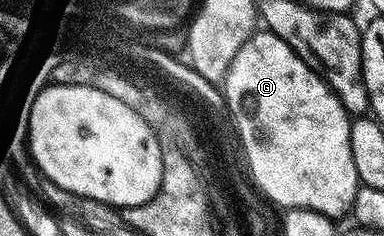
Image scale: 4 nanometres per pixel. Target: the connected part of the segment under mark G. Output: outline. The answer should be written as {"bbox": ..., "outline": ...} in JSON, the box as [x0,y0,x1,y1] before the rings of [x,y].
{"bbox":[229,32,358,220],"outline":[[[255,32],[245,41],[243,48],[239,48],[239,52],[235,54],[233,63],[233,73],[229,79],[229,96],[232,98],[234,108],[237,109],[238,115],[242,119],[246,118],[251,125],[257,130],[240,131],[241,148],[244,151],[244,161],[247,163],[247,174],[257,190],[274,207],[288,208],[291,210],[314,210],[323,216],[334,220],[340,219],[340,214],[348,215],[353,209],[353,201],[355,200],[355,192],[358,188],[357,173],[355,172],[355,160],[351,160],[351,144],[349,143],[349,124],[351,115],[343,108],[343,104],[335,96],[335,92],[327,85],[317,74],[309,67],[304,60],[292,50],[279,35],[272,32]]]}

